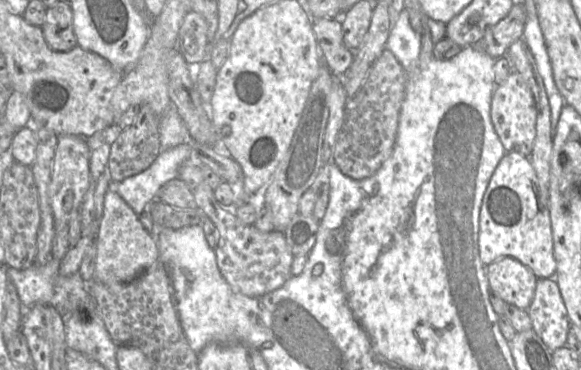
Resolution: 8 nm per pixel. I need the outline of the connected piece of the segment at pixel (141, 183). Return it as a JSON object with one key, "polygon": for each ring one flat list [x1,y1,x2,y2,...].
{"polygon":[[191,142,179,144,170,149,161,150,152,165,145,171,128,177,120,182,111,182,110,189,117,191,122,199,139,215,144,212,147,203,157,198,159,190,170,180,178,178,179,168,188,159,192,158]]}

